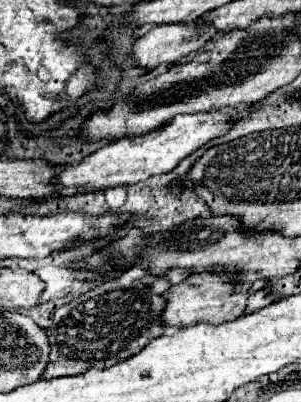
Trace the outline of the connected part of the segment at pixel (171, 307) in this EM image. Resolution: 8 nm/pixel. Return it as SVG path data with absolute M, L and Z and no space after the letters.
M200 272L200 274L190 274L184 282L170 286L164 292L166 306L162 310L160 322L162 326L176 326L176 328L186 328L186 326L196 326L200 322L208 324L222 324L228 320L236 320L242 316L244 306L246 306L246 294L244 292L234 292L234 284L226 274L216 274L216 272Z

